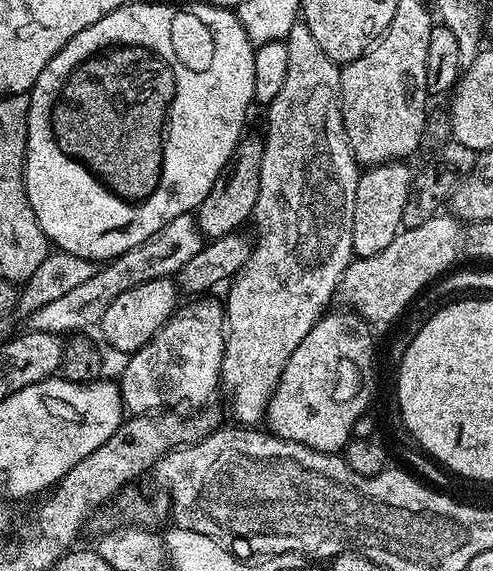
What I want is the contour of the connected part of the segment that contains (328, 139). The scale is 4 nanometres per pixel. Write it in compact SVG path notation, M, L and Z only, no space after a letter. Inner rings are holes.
M301 22L294 24L292 30L286 35L286 45L288 46L288 75L284 81L284 87L281 88L280 94L265 109L266 112L266 136L264 135L264 158L260 166L260 194L256 198L252 225L258 231L258 241L253 241L250 249L248 262L237 274L233 280L229 281L228 289L230 293L224 299L224 311L226 314L226 341L224 342L224 358L222 359L222 375L220 377L221 385L230 391L230 412L235 416L237 423L242 426L258 426L266 419L266 407L280 382L280 374L292 358L292 350L304 342L304 334L312 330L314 323L322 319L325 306L329 300L335 297L338 283L344 274L344 270L349 266L350 261L355 259L354 247L352 246L352 210L356 210L356 186L360 175L360 165L354 158L354 151L350 149L350 143L346 140L346 131L344 130L344 118L342 117L342 91L340 90L340 68L335 64L324 50L320 50L316 38L312 38L312 30ZM245 388L251 388L252 391L258 392L258 397L242 396Z

